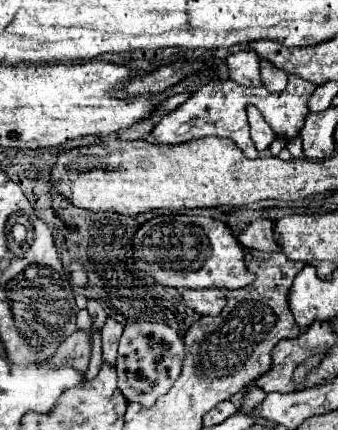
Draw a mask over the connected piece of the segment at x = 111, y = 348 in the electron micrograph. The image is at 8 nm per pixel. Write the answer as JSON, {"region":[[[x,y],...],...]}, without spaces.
{"region":[[[107,318],[103,330],[101,330],[101,338],[103,338],[103,362],[107,366],[115,366],[117,360],[117,344],[121,338],[123,326],[119,322],[113,322],[111,318]]]}

